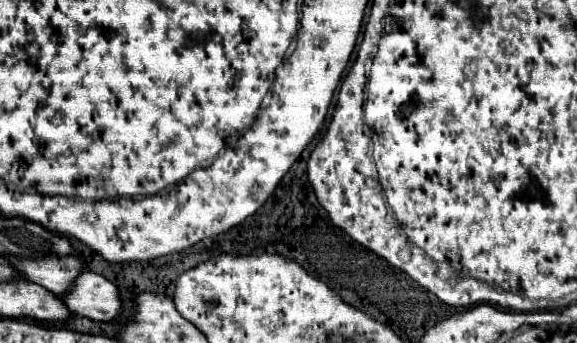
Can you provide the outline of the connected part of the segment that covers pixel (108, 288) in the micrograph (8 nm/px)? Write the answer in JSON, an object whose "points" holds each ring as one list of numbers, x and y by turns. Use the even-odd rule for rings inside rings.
{"points":[[82,271,74,279,72,287,58,297,70,313,94,321,112,321,120,313,120,297,116,285,92,271]]}

